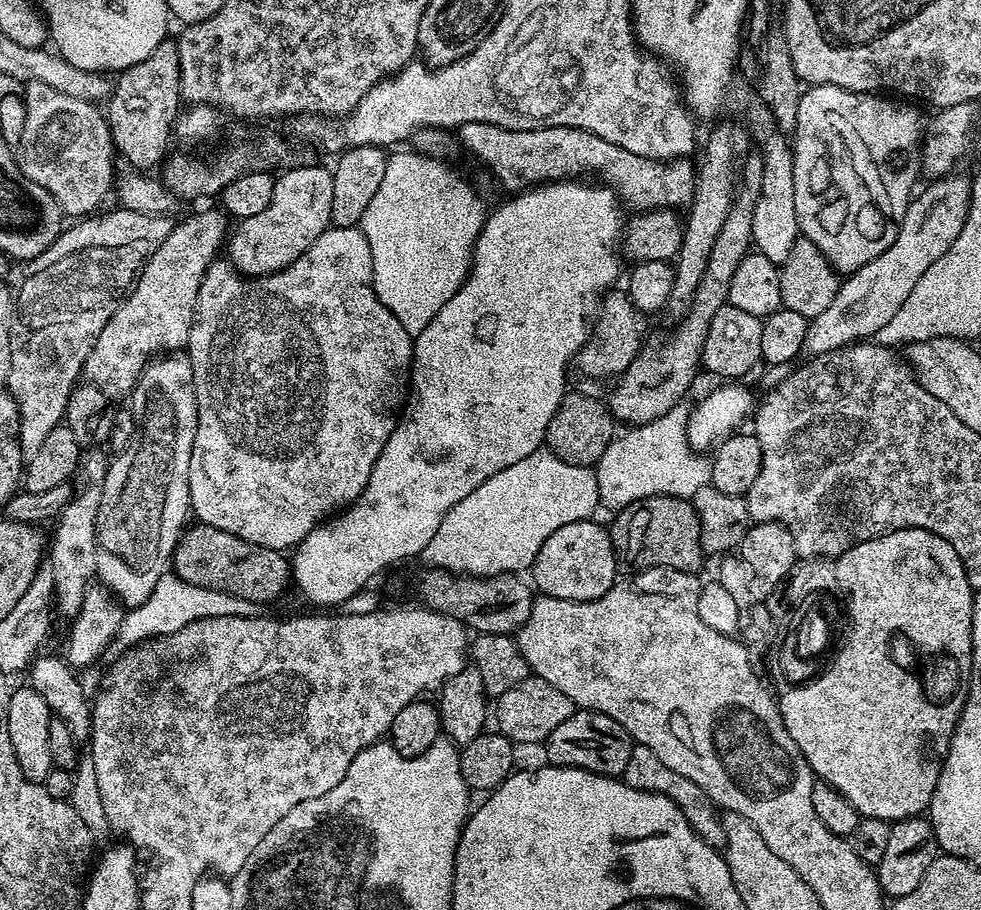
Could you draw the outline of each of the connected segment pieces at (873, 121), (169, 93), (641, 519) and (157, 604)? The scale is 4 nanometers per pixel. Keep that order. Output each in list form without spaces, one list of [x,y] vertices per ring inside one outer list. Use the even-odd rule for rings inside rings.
[[[829,84],[809,87],[803,93],[796,132],[790,140],[797,226],[820,247],[837,273],[851,274],[866,266],[898,234],[900,217],[906,214],[914,196],[912,187],[921,175],[921,143],[926,131],[926,120],[911,106],[884,94],[851,92]],[[888,156],[896,156],[894,216],[884,205]]]
[[[165,38],[150,58],[142,58],[142,62],[125,68],[115,77],[106,101],[106,119],[115,155],[119,159],[121,156],[129,169],[152,170],[165,159],[164,151],[168,148],[168,139],[173,139],[181,108],[178,50],[171,39]]]
[[[672,496],[646,497],[645,500],[634,501],[616,512],[610,531],[612,533],[612,548],[621,561],[633,564],[633,569],[645,568],[673,568],[693,574],[699,573],[699,568],[706,560],[700,541],[700,523],[698,514],[694,510],[691,499]]]
[[[169,570],[158,578],[158,586],[150,590],[150,598],[142,602],[136,608],[129,608],[124,613],[124,621],[115,638],[121,649],[127,650],[143,644],[146,640],[155,640],[165,636],[173,636],[178,630],[182,630],[187,624],[193,624],[196,620],[203,620],[205,616],[218,618],[219,616],[254,616],[257,615],[258,606],[246,598],[231,596],[228,592],[199,588],[182,578],[178,578],[175,572]]]

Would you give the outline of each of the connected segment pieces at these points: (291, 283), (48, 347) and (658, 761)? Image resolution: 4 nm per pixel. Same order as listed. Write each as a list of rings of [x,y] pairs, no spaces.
[[[329,226],[305,252],[290,266],[272,272],[269,276],[245,278],[227,259],[217,258],[206,270],[196,299],[196,313],[188,335],[186,354],[192,363],[194,390],[196,391],[196,433],[190,454],[188,475],[188,503],[190,512],[199,523],[209,524],[226,534],[242,538],[249,546],[292,550],[314,530],[317,524],[352,503],[370,482],[370,470],[382,454],[382,446],[390,438],[400,419],[410,388],[412,345],[414,338],[394,318],[372,289],[372,255],[370,242],[366,242],[359,227],[336,228]]]
[[[117,207],[115,211],[101,211],[91,218],[73,223],[76,224],[73,228],[65,227],[46,251],[27,261],[28,273],[20,284],[20,293],[15,293],[6,391],[14,397],[16,408],[20,411],[18,443],[25,458],[35,454],[50,430],[57,428],[65,419],[68,399],[81,379],[84,363],[98,334],[102,334],[102,326],[110,322],[116,308],[135,284],[144,263],[151,258],[154,250],[158,250],[158,246],[162,246],[162,242],[166,242],[174,226],[173,217],[168,214],[135,212],[122,207]]]
[[[636,744],[630,754],[630,762],[626,762],[622,779],[631,788],[662,794],[670,798],[670,802],[674,802],[674,806],[678,806],[678,810],[686,814],[686,822],[690,822],[690,826],[698,834],[698,838],[702,838],[702,842],[706,842],[717,850],[723,850],[726,846],[724,821],[717,805],[713,804],[712,799],[706,794],[706,790],[702,790],[702,786],[696,785],[695,782],[690,782],[690,778],[682,778],[682,774],[670,770],[670,766],[666,766],[666,762],[662,762],[662,758],[654,754],[654,750]]]

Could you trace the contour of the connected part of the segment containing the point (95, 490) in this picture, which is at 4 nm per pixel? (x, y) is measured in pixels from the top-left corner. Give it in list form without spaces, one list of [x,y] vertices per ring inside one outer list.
[[[88,450],[83,453],[78,476],[88,485],[73,495],[72,501],[60,511],[55,521],[56,537],[53,540],[51,537],[50,540],[50,563],[55,588],[54,604],[56,608],[60,607],[68,618],[80,611],[84,596],[96,576],[96,519],[100,509],[100,485],[106,478],[109,463],[110,456],[107,451]]]

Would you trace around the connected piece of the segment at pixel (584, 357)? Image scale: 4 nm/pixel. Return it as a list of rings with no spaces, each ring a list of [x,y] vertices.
[[[609,290],[603,293],[598,304],[598,311],[594,316],[594,323],[590,328],[590,335],[576,351],[574,357],[574,372],[581,376],[581,380],[574,384],[575,391],[587,396],[603,397],[604,380],[607,376],[618,378],[634,362],[634,358],[639,354],[640,349],[646,343],[644,337],[645,313],[639,312],[634,306],[634,302],[629,298],[627,291]]]

